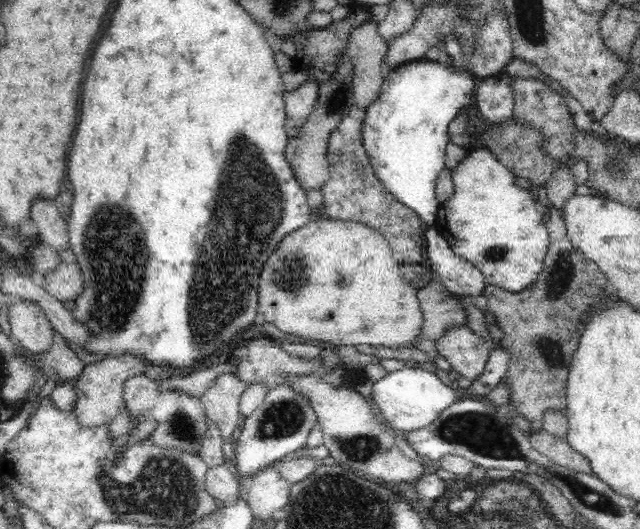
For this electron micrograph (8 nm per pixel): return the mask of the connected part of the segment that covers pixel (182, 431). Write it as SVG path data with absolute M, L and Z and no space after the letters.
M140 374L126 379L123 389L124 408L128 418L124 438L133 436L133 430L137 430L144 422L155 422L155 428L149 432L147 439L155 443L157 448L175 447L176 450L201 454L203 440L209 430L209 418L200 397L190 397L175 389L163 389L158 379L149 379Z

